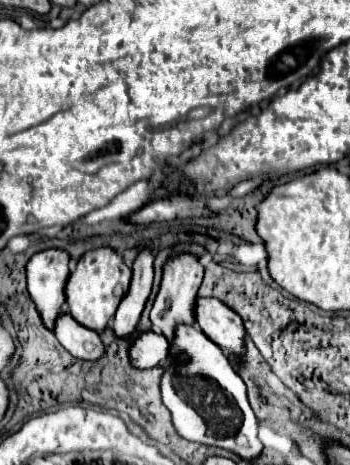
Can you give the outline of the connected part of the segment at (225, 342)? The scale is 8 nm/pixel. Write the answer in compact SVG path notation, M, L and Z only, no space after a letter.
M200 298L194 302L194 316L198 316L200 330L230 354L244 354L244 326L242 318L216 298Z

